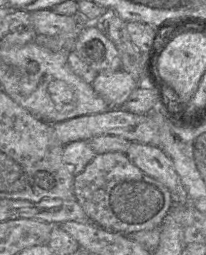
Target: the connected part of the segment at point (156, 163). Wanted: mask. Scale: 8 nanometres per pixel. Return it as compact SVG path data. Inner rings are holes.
M131 142L125 154L144 173L168 188L174 197L174 204L188 203L186 190L171 159L159 146Z

